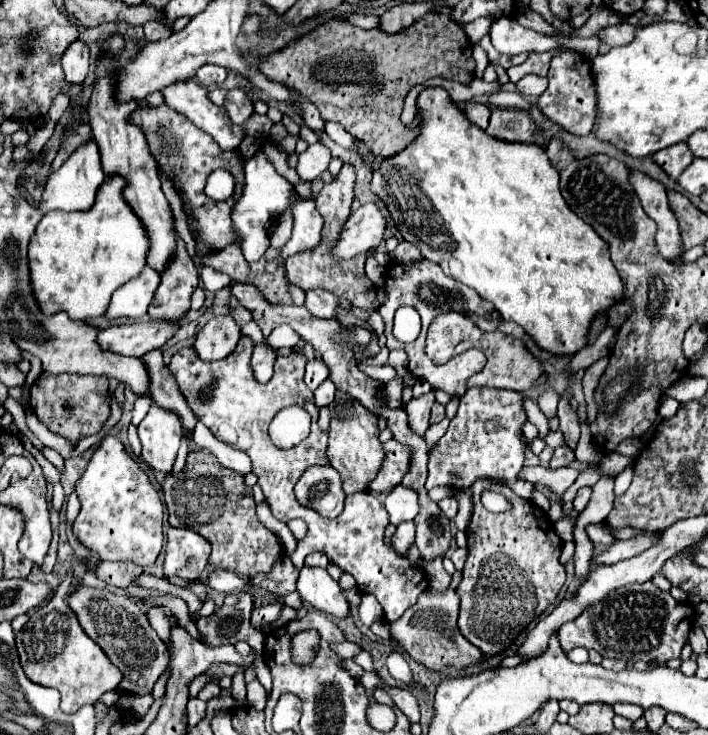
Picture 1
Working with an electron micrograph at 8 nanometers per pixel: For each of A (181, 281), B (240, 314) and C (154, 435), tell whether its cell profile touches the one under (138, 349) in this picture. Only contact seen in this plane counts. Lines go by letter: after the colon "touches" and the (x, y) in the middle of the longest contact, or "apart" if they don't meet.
A: touches (164, 321)
B: apart
C: apart

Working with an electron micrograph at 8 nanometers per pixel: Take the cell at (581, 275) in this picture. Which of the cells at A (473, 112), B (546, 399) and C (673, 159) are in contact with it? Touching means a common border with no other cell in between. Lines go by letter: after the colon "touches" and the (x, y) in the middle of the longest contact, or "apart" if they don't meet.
A: touches (470, 121)
B: apart
C: apart

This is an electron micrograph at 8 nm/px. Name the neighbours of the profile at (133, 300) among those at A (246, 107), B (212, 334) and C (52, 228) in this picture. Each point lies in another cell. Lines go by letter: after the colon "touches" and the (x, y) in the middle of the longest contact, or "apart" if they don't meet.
A: apart
B: apart
C: touches (120, 287)

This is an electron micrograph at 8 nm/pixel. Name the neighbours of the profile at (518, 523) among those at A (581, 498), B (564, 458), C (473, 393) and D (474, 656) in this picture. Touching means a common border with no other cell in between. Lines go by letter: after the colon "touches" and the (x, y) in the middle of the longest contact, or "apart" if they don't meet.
A: apart
B: apart
C: touches (516, 493)
D: touches (459, 628)

